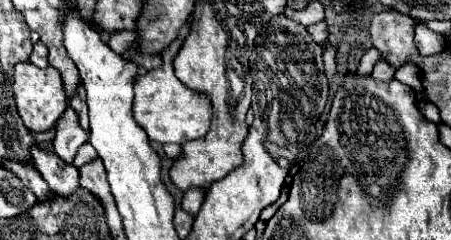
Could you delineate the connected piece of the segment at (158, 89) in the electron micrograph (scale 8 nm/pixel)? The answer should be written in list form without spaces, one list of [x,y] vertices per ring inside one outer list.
[[[164,50],[159,55],[162,58],[162,66],[136,78],[134,118],[146,130],[148,138],[154,142],[184,144],[184,142],[196,140],[196,138],[204,136],[204,132],[208,132],[208,120],[212,116],[210,114],[212,108],[208,108],[208,104],[204,104],[204,100],[200,100],[200,96],[196,96],[196,92],[194,94],[188,92],[188,88],[184,88],[184,84],[180,84],[180,80],[174,76],[172,60],[174,60],[176,52]]]

